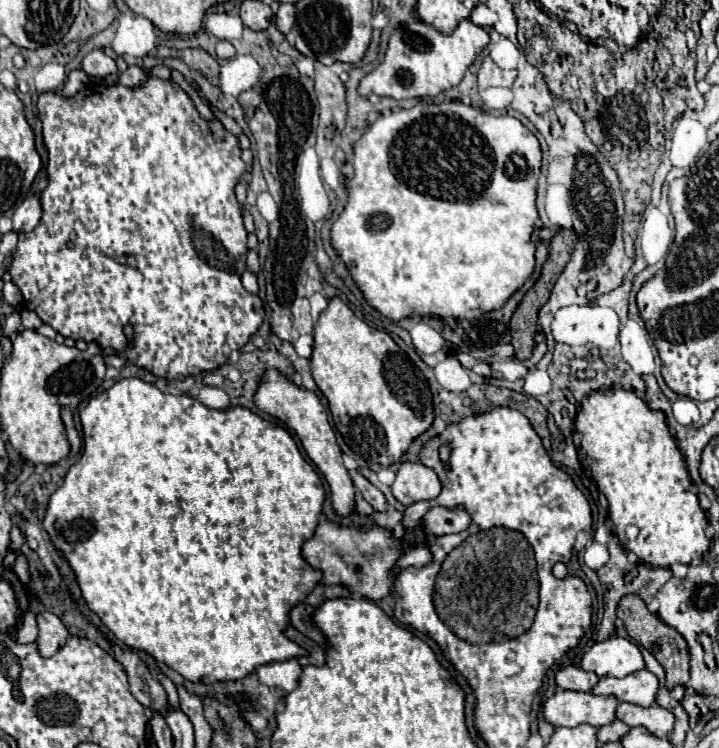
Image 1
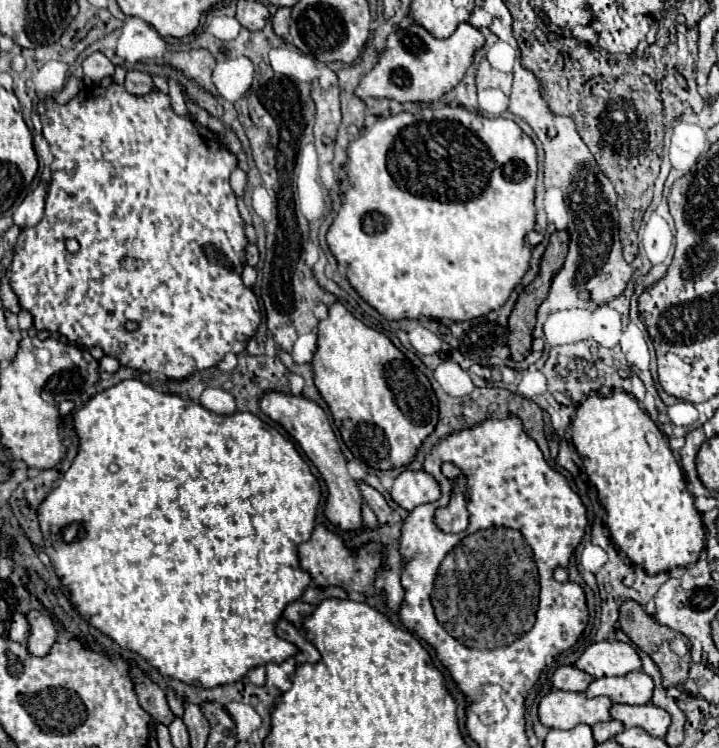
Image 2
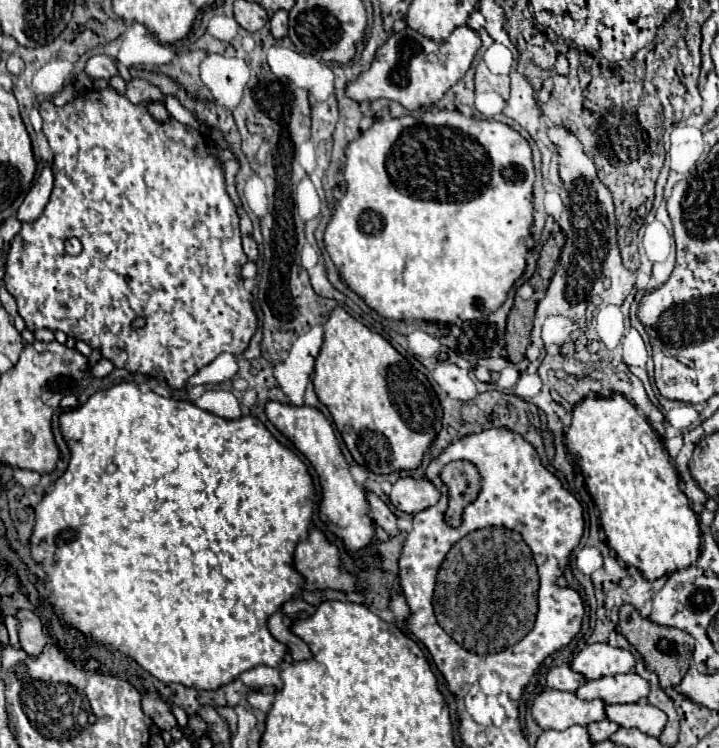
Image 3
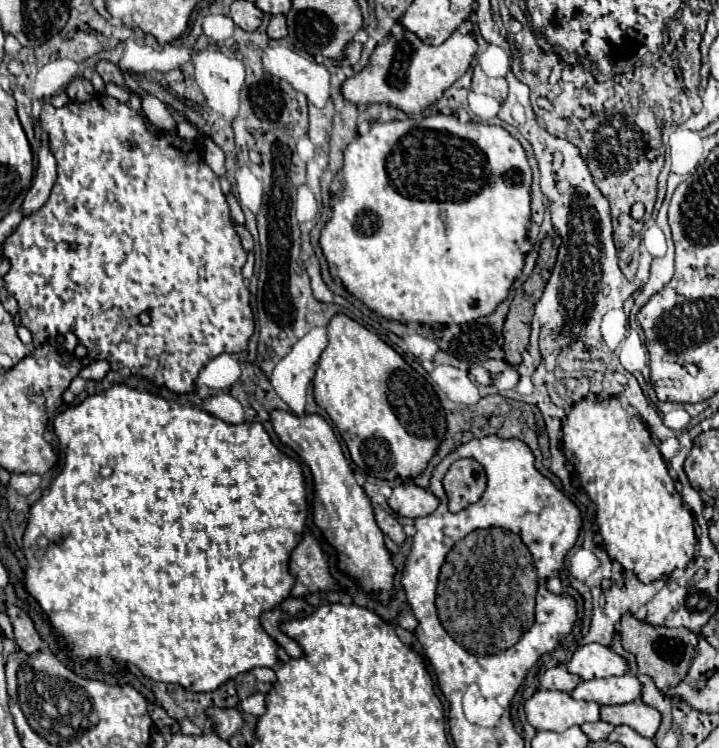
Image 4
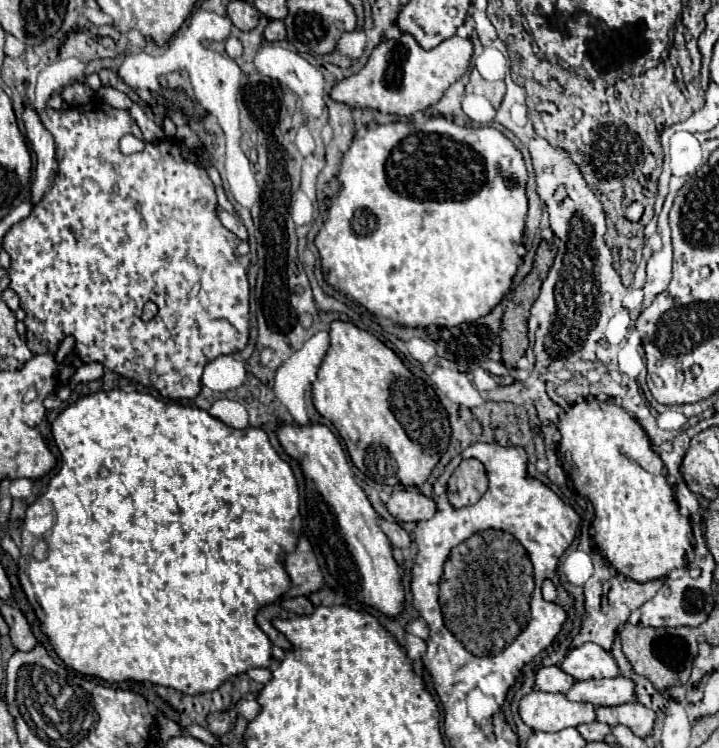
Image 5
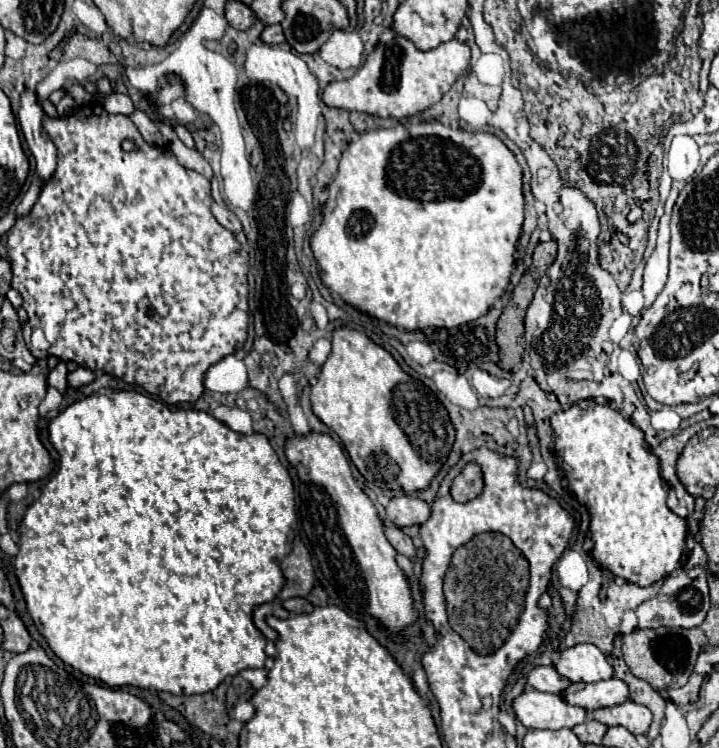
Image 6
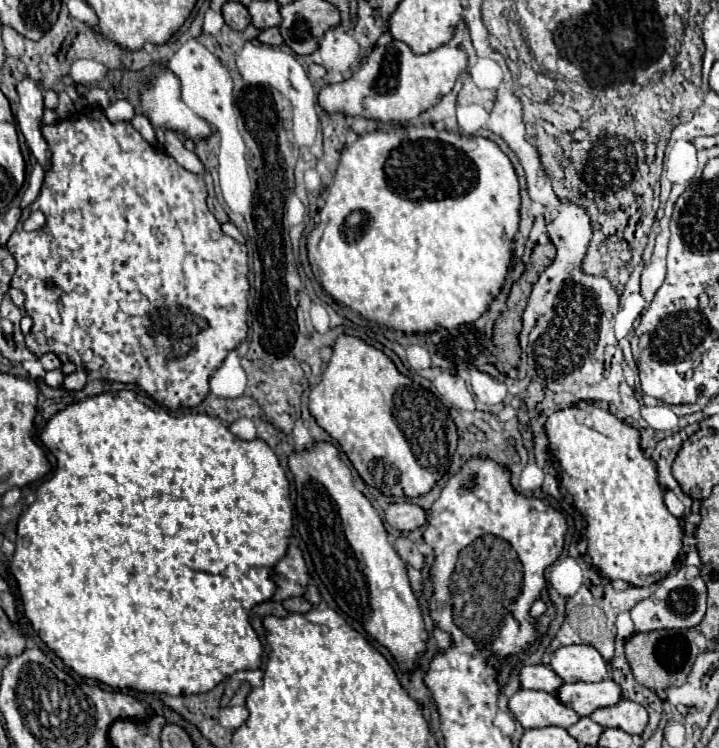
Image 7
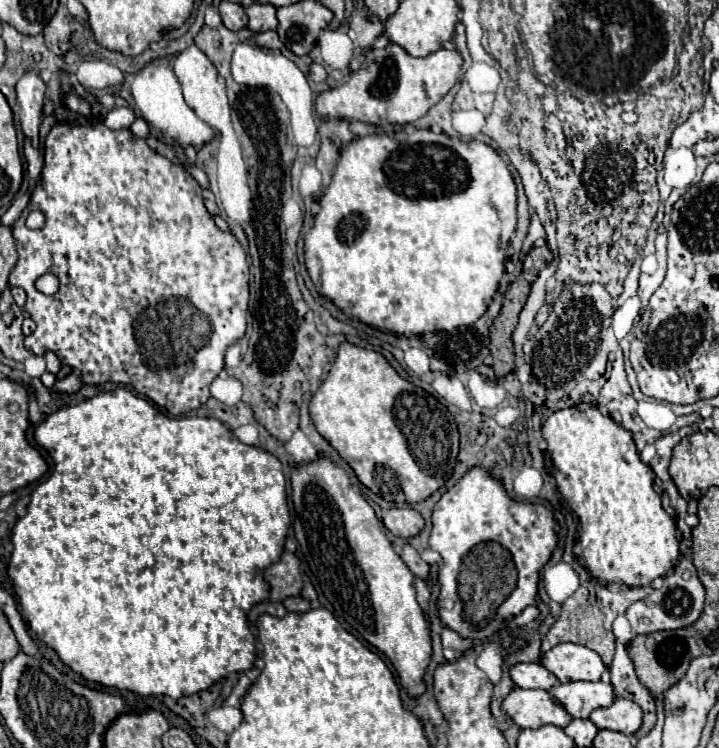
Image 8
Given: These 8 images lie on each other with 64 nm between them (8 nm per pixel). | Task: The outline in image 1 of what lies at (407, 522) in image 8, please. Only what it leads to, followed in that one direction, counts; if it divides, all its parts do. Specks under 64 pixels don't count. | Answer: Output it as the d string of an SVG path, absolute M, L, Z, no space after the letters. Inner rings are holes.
M402 462L392 484L392 494L402 506L434 500L440 494L440 480L434 470L420 462Z

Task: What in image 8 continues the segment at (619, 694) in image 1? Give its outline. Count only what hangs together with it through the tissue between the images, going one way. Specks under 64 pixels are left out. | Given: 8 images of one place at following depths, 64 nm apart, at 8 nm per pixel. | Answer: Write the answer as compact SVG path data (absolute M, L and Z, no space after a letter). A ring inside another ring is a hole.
M566 682L548 690L554 704L560 704L572 718L588 718L592 710L614 702L612 684L604 682Z

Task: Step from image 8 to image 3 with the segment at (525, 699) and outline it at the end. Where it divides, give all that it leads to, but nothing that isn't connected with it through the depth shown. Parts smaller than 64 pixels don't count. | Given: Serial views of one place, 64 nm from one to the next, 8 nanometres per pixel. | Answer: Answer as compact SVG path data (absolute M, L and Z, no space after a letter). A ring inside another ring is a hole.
M546 688L532 702L532 718L542 730L566 730L574 724L588 726L592 722L604 720L602 700L578 700L572 692L560 692Z

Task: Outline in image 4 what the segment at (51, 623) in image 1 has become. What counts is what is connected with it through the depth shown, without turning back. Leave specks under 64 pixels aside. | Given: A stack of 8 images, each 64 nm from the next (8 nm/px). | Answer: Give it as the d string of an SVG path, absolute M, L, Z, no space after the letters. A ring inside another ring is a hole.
M8 606L6 608L6 614L14 626L14 638L16 638L16 644L22 652L30 654L30 652L36 652L40 648L40 636L38 632L34 630L34 624L32 620L28 618L28 614L18 608L18 606Z

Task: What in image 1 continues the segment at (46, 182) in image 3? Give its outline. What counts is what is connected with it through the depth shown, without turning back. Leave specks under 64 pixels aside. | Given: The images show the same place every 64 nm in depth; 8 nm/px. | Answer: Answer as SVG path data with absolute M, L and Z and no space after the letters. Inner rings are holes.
M34 194L34 196L30 196L30 198L26 198L20 206L18 206L18 210L14 212L14 232L30 232L30 230L34 230L36 226L38 226L38 222L40 222L40 218L42 218L42 204L40 204L40 196L38 194Z

